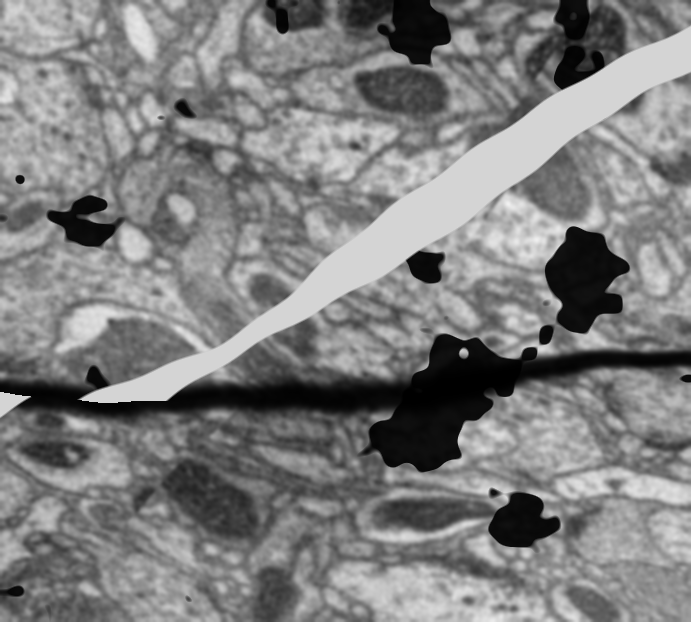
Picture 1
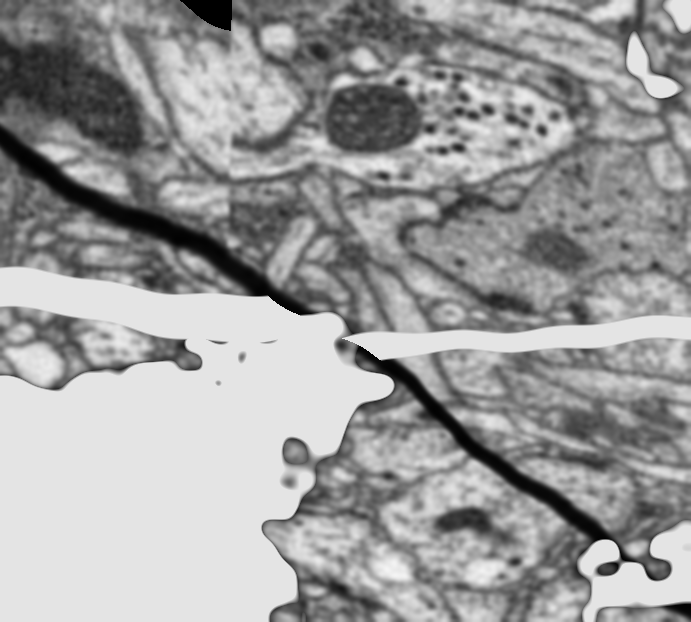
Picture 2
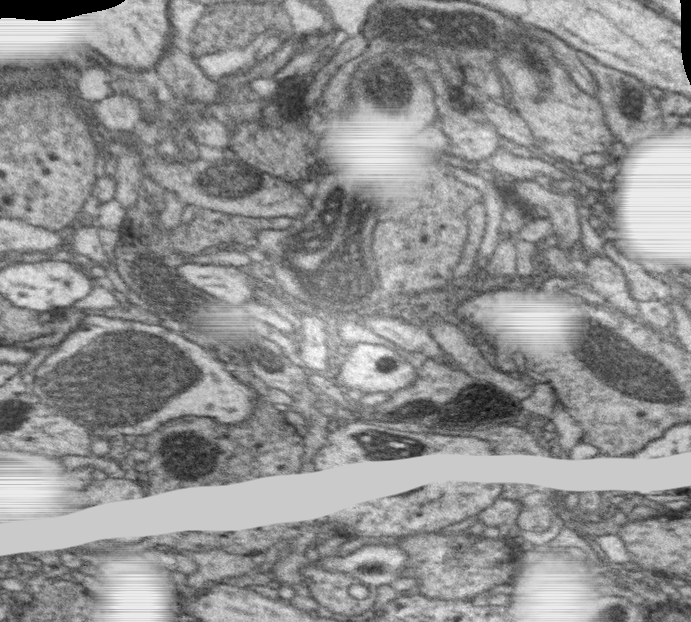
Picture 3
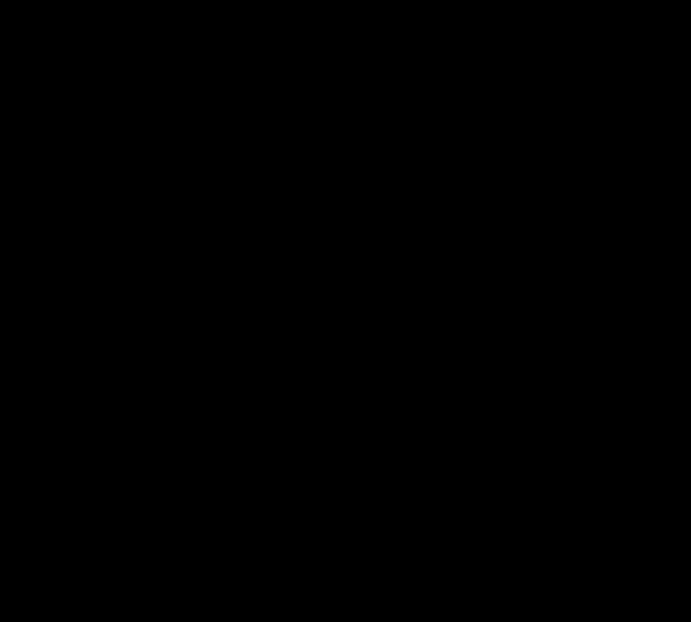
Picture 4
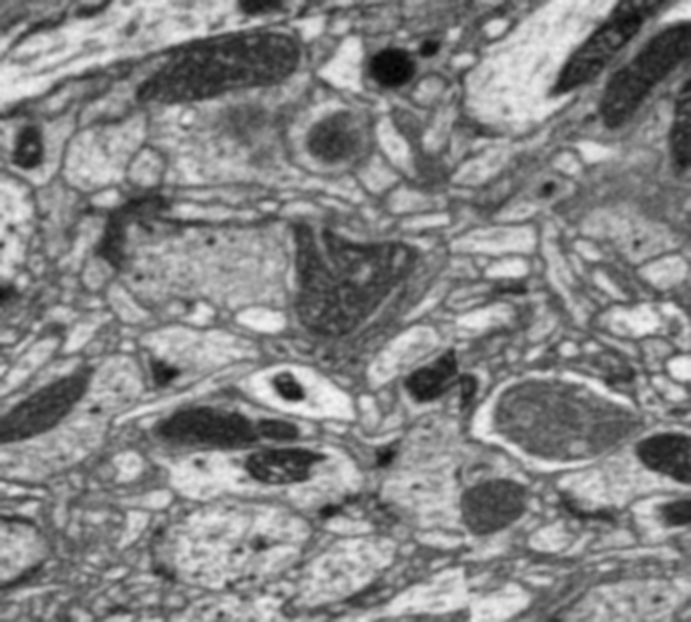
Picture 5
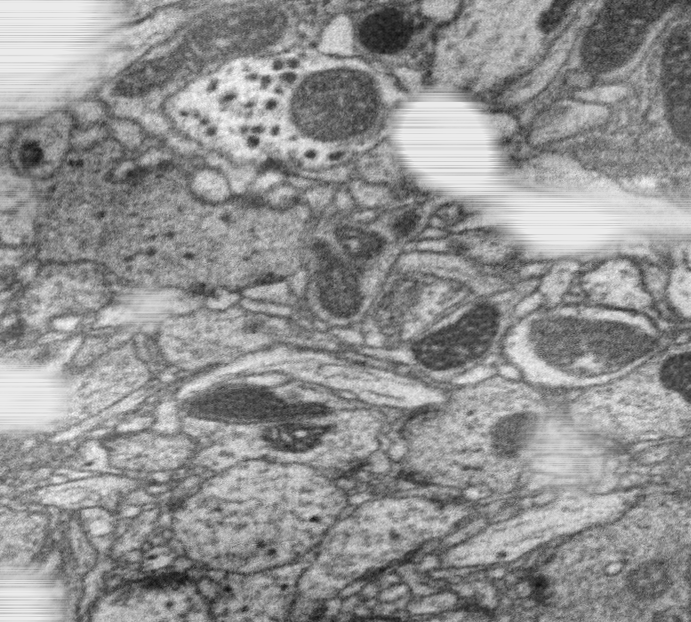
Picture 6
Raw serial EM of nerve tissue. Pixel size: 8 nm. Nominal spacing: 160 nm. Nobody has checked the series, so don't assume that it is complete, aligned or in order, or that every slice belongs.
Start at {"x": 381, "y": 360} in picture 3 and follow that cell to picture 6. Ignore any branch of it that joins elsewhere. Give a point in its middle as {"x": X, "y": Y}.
{"x": 378, "y": 388}

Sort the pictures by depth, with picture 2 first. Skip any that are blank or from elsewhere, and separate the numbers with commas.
2, 6, 5, 3, 1

